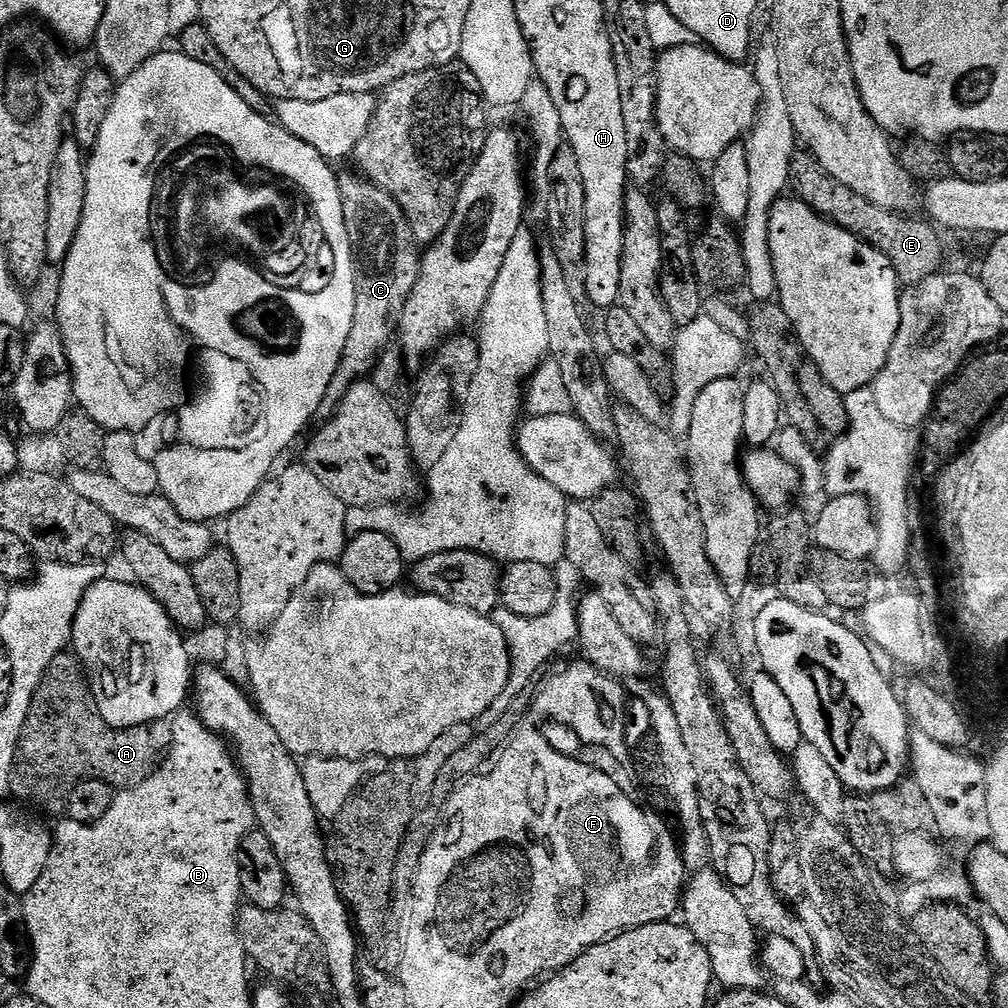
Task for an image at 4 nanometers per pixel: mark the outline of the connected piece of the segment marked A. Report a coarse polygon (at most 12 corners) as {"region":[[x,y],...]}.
{"region":[[57,654],[16,747],[10,792],[63,813],[87,780],[133,788],[172,725],[115,728],[83,664]]}

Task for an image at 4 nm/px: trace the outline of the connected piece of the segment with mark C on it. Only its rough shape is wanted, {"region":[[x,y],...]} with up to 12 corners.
{"region":[[338,179],[354,326],[316,411],[331,416],[397,335],[422,256],[402,206]]}

